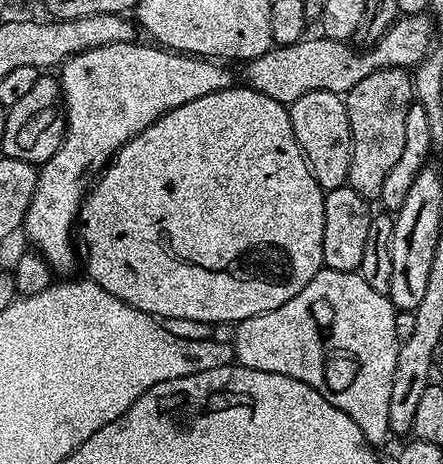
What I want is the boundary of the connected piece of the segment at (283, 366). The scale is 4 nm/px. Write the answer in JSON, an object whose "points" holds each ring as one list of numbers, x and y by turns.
{"points":[[325,268,318,271,298,296,290,296,286,304,278,304,278,308,270,312,250,316,239,323,234,358,246,368,274,372,302,380,302,384,310,384,310,388,326,396,334,408,342,408,342,412,362,428,362,436,366,436,373,447,380,448,390,438,390,384,394,384,394,364,398,360,401,343,394,332,396,312,388,295,374,292,360,273]]}

